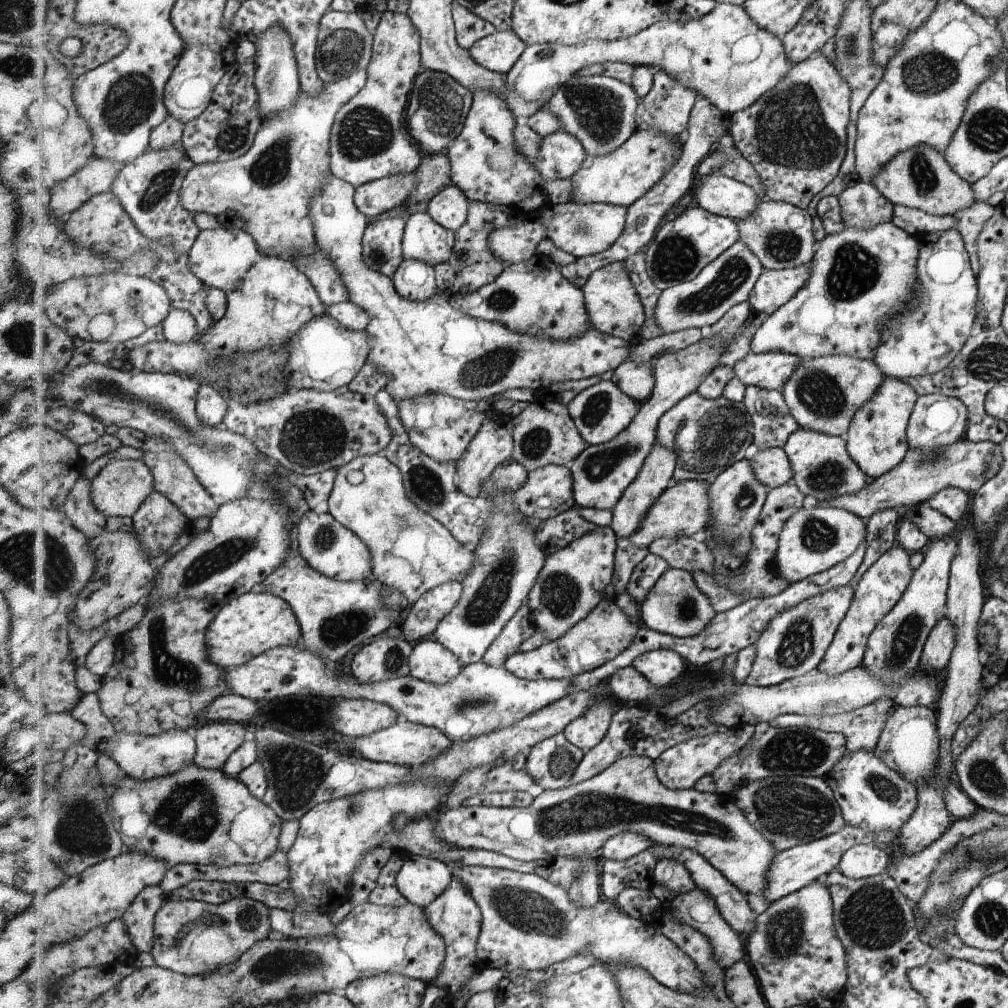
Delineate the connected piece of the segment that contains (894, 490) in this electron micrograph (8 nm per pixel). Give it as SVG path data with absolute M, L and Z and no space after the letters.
M966 437L945 448L933 448L933 450L921 450L921 448L909 448L906 456L902 458L894 469L882 474L879 478L870 480L867 486L857 492L857 494L843 494L835 500L822 503L812 496L806 497L804 506L815 508L815 506L825 505L843 508L859 515L861 518L871 518L879 510L895 509L895 507L905 506L911 508L918 504L927 502L935 494L941 492L943 488L960 488L966 492L975 492L981 485L992 479L999 468L1001 468L1003 456L1001 446L995 442L969 442Z

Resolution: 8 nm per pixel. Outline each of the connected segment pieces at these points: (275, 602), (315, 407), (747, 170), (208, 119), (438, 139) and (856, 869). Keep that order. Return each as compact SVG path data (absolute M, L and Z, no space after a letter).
M249 592L231 599L211 622L207 630L209 660L227 671L237 670L253 658L280 646L297 646L303 633L298 615L290 602L268 592Z
M348 386L331 392L317 390L317 388L288 390L273 400L259 400L259 402L249 402L249 404L233 400L227 390L223 393L229 406L223 426L229 432L249 438L259 448L259 452L274 458L290 472L300 475L314 475L326 470L339 469L357 456L379 455L393 439L389 419L379 408L375 395L355 393Z
M730 132L721 138L721 142L718 142L716 148L719 152L726 154L726 163L719 171L721 174L755 188L757 194L764 198L767 196L767 192L764 192L763 180L751 162L738 151L734 136Z
M245 64L243 67L239 65L239 68L223 76L223 80L215 88L209 108L199 118L187 122L181 143L188 158L197 165L241 158L254 145L256 134L262 128L263 121L261 110L259 110L259 92L255 88L255 65Z
M424 69L415 81L411 92L411 102L407 108L407 126L415 142L427 155L449 150L465 128L472 105L474 93L459 84L450 74Z
M861 844L843 855L837 870L852 879L863 879L881 874L887 863L887 854L877 844Z

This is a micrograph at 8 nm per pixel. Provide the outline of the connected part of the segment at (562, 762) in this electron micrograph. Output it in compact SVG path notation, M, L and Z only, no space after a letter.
M561 732L533 746L527 753L526 770L544 790L559 790L570 785L584 751L573 754L573 746Z

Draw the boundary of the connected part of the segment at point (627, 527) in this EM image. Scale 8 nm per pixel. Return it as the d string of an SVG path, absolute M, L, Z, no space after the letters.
M659 440L653 444L653 450L647 456L647 460L643 464L643 469L639 472L637 480L629 485L629 488L625 490L625 494L623 494L621 500L617 502L617 506L614 508L611 527L615 530L618 538L629 538L629 536L633 536L641 528L641 524L643 524L643 520L647 516L647 510L650 510L651 506L654 506L655 502L659 500L659 496L673 484L674 472L678 462L678 454L675 454L673 450L663 446Z

